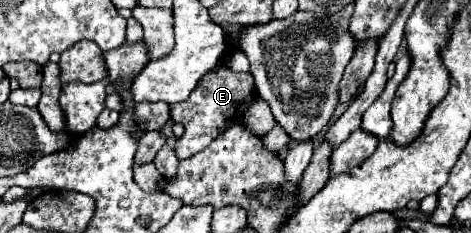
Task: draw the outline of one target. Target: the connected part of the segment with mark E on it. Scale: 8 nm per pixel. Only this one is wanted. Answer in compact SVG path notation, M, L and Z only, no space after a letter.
M218 67L210 73L206 73L202 77L202 81L198 83L198 87L192 91L190 99L186 99L184 103L174 103L170 105L170 115L176 123L184 125L184 135L176 141L174 149L178 159L186 159L196 155L198 151L202 151L204 147L210 145L210 141L214 141L220 131L236 125L240 121L240 117L244 115L246 107L254 101L254 81L250 73L234 73L226 67Z

